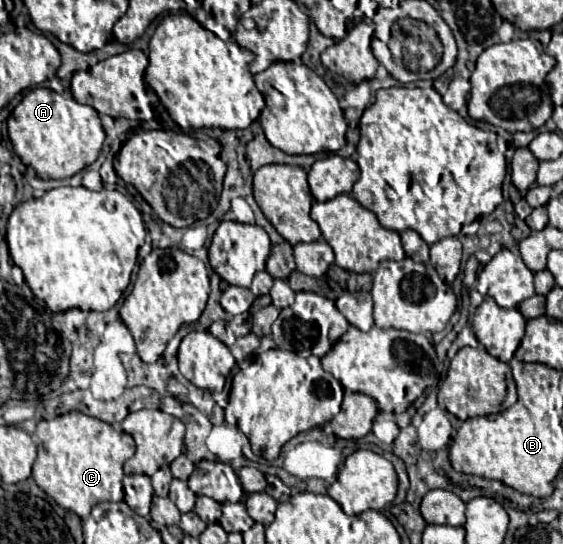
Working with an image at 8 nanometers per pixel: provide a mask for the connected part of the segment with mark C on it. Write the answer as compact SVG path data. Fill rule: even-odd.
M69 412L53 420L41 420L33 442L39 452L33 464L33 480L61 508L85 518L99 502L123 500L123 462L135 454L135 442L129 434L117 432L111 424L83 412Z

